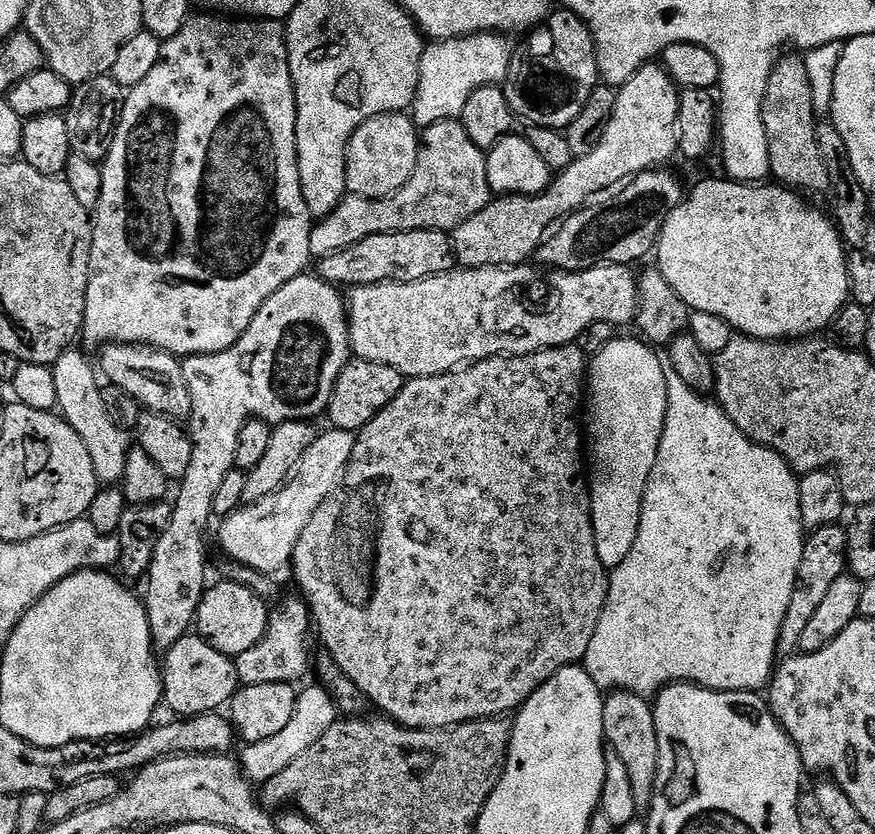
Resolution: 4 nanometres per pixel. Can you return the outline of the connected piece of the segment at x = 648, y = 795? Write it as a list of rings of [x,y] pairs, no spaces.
[[[612,690],[605,695],[602,722],[604,723],[604,739],[607,747],[617,752],[630,774],[630,783],[634,790],[634,799],[640,810],[652,807],[652,799],[656,794],[658,778],[659,740],[658,730],[654,726],[653,705],[645,697],[633,692]]]

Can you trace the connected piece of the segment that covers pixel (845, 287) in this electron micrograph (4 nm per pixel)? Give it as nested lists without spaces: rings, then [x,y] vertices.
[[[719,178],[720,180],[704,180],[696,184],[681,200],[680,204],[672,209],[666,218],[660,238],[656,241],[654,260],[661,274],[674,286],[674,294],[686,302],[692,312],[705,312],[721,316],[737,333],[746,336],[755,336],[758,340],[783,341],[785,338],[812,338],[823,330],[831,329],[832,320],[849,303],[852,287],[850,286],[850,270],[848,269],[849,253],[846,251],[844,237],[836,227],[836,221],[831,215],[819,212],[807,204],[801,193],[781,186],[776,182],[761,184],[739,184],[736,180]]]

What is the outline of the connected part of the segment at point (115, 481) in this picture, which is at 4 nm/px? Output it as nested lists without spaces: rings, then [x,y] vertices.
[[[76,351],[64,352],[52,368],[54,386],[58,390],[58,412],[74,430],[74,434],[82,438],[82,446],[86,446],[90,462],[94,462],[97,481],[104,486],[116,486],[124,479],[130,436],[114,426],[114,418],[110,418],[110,413],[106,411],[104,388],[97,365],[93,361],[91,364],[82,353]]]

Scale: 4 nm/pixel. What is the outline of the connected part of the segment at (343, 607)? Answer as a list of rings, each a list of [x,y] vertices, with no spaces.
[[[577,343],[563,344],[557,348],[544,348],[541,352],[532,352],[529,356],[495,356],[489,360],[480,360],[477,364],[461,367],[444,376],[417,376],[405,383],[400,391],[356,436],[356,449],[352,455],[352,463],[340,485],[310,518],[306,530],[302,530],[302,538],[298,546],[294,546],[290,572],[296,575],[299,595],[308,603],[314,613],[314,626],[318,636],[324,639],[327,655],[336,657],[336,665],[343,670],[346,678],[358,686],[358,690],[369,701],[372,700],[381,708],[385,717],[391,718],[405,728],[452,728],[455,724],[468,724],[471,720],[491,720],[515,713],[535,694],[558,670],[567,664],[580,664],[586,650],[590,650],[590,638],[598,630],[598,618],[602,618],[602,610],[608,597],[609,569],[602,566],[602,558],[598,558],[598,546],[594,542],[594,526],[592,525],[592,494],[590,480],[586,475],[586,440],[582,435],[582,405],[586,400],[586,377],[590,367],[589,357],[584,355]]]

